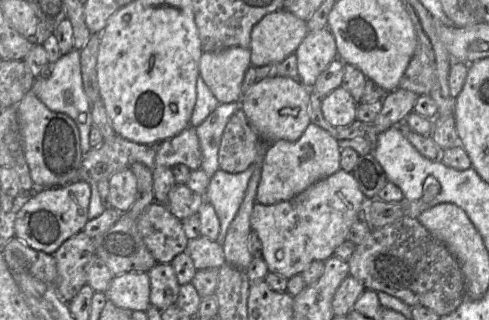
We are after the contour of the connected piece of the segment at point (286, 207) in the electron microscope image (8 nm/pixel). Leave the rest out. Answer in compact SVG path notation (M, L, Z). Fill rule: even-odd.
M339 169L289 200L273 205L255 203L251 229L260 239L269 272L288 279L301 274L313 261L325 262L334 256L336 248L347 240L357 212L368 202L353 174Z

